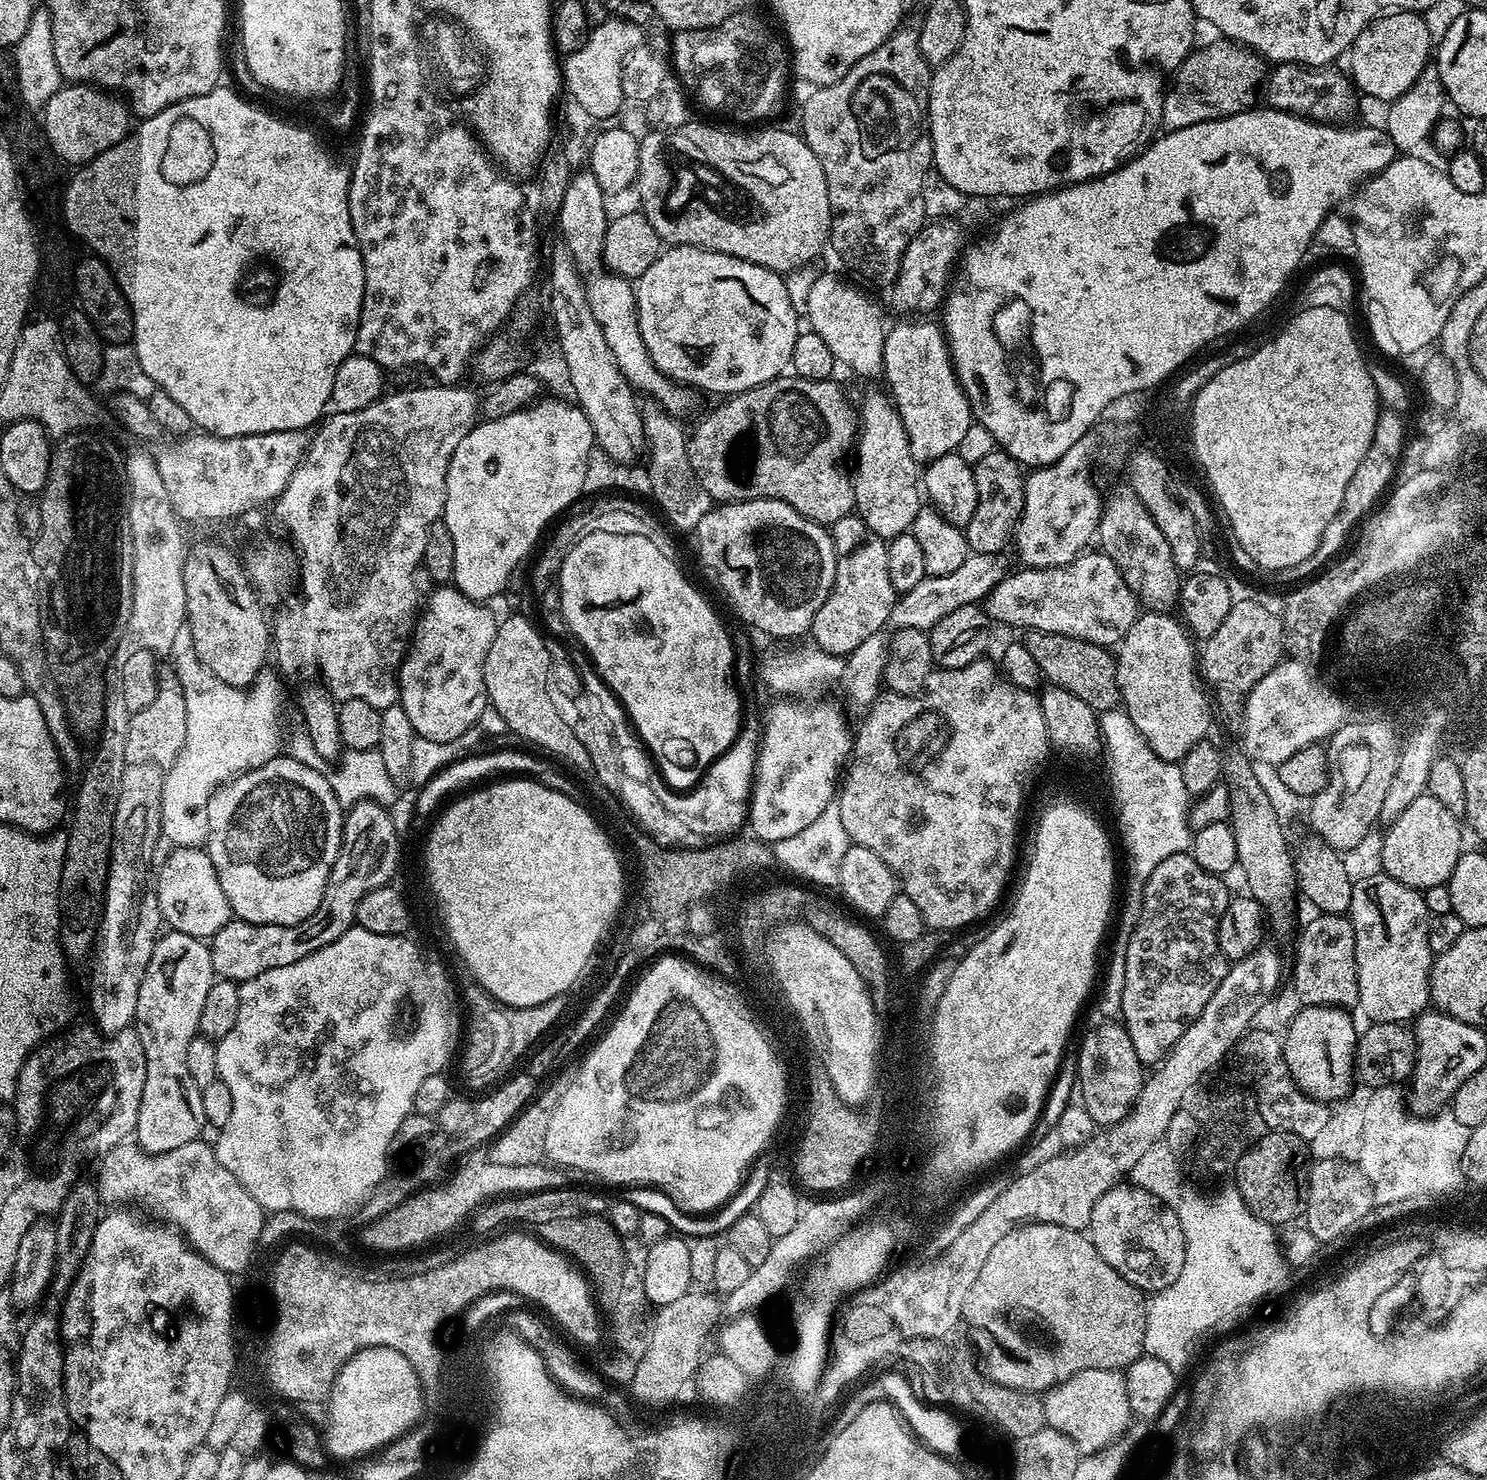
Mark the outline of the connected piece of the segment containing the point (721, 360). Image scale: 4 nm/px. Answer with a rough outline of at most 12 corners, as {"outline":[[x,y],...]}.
{"outline":[[693,244],[634,284],[678,385],[785,375],[802,325],[784,276]]}

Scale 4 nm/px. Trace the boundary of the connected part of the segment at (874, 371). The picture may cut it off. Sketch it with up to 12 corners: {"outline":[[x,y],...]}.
{"outline":[[822,272],[805,315],[837,363],[883,375],[886,323],[874,299]]}

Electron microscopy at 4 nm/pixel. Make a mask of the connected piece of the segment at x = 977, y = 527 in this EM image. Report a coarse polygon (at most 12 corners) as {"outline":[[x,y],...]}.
{"outline":[[1007,452],[972,465],[969,549],[1003,553],[1024,509],[1025,469]]}

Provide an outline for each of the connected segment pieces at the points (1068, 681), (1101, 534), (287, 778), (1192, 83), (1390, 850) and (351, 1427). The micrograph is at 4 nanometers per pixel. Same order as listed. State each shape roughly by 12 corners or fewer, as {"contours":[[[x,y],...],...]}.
{"contours":[[[1029,631],[1022,643],[1049,685],[1097,714],[1121,703],[1105,645]],[[1121,482],[1095,539],[1141,605],[1177,607],[1181,569]],[[276,754],[220,785],[206,851],[237,920],[322,902],[345,809]],[[1227,38],[1197,47],[1164,97],[1165,129],[1257,103],[1264,57]],[[1414,798],[1387,825],[1384,875],[1417,890],[1447,884],[1458,817]],[[386,1346],[344,1363],[327,1455],[352,1462],[421,1423],[414,1366]]]}

